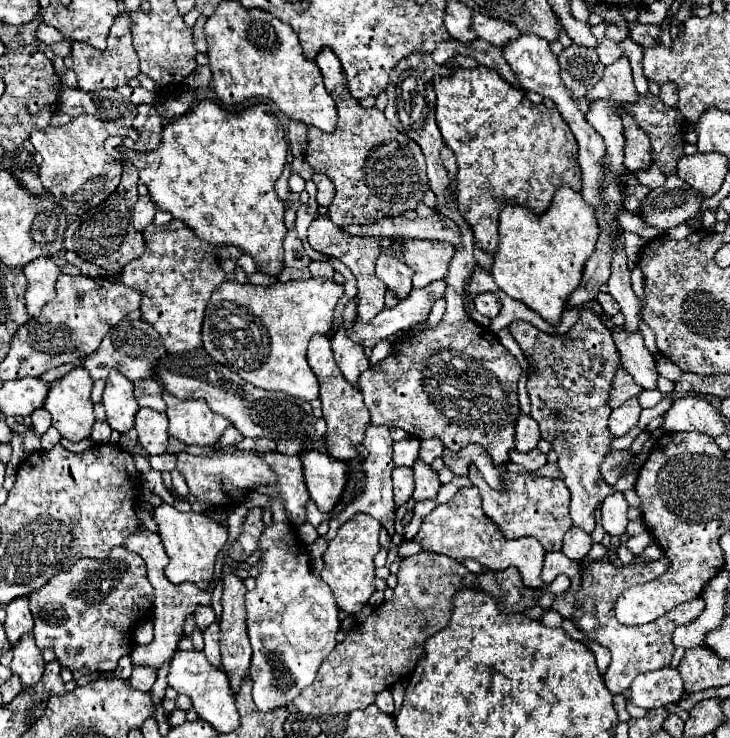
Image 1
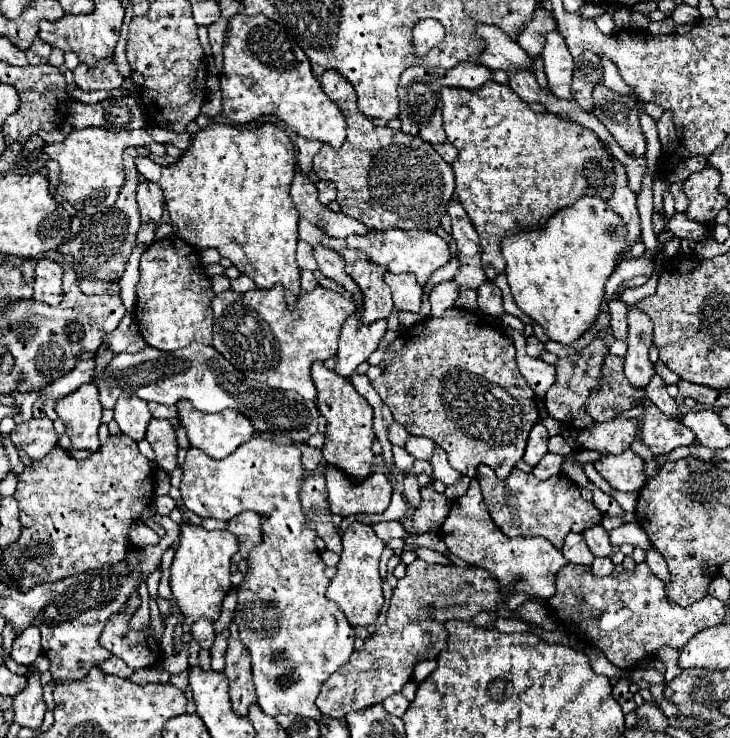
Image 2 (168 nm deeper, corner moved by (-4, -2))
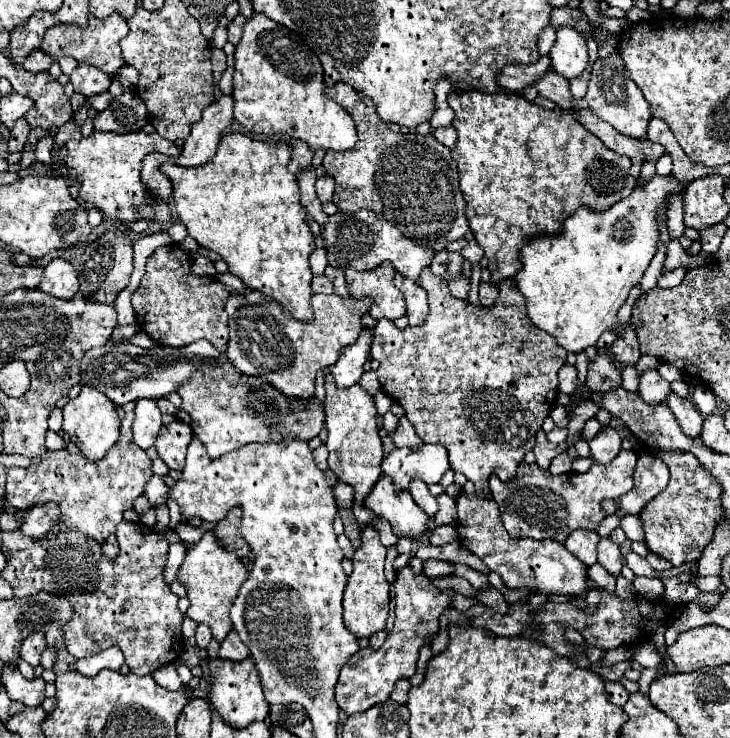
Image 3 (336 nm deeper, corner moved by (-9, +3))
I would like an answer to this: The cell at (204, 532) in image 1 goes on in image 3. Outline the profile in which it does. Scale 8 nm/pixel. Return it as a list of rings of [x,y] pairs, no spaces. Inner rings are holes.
[[[206,532],[202,540],[186,552],[186,560],[178,570],[178,580],[184,582],[184,586],[188,588],[190,608],[186,616],[192,618],[194,622],[208,624],[214,640],[222,642],[224,636],[232,630],[232,622],[228,616],[230,606],[234,604],[244,580],[248,580],[246,566],[236,558],[234,552],[224,550],[212,532]]]

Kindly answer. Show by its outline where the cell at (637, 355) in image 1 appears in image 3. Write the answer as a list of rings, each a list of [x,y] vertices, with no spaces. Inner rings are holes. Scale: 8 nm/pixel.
[[[674,392],[668,396],[666,404],[674,412],[674,416],[676,416],[678,424],[682,426],[684,434],[692,436],[692,438],[700,438],[700,426],[704,422],[704,416],[700,416],[700,412],[696,410],[696,406],[690,400],[680,398]]]

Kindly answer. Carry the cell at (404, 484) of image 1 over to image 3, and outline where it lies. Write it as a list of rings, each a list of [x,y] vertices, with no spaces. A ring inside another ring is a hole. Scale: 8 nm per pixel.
[[[412,480],[410,484],[410,494],[414,498],[414,502],[428,514],[428,516],[436,516],[438,512],[438,504],[436,504],[436,496],[430,494],[428,486],[420,480]]]

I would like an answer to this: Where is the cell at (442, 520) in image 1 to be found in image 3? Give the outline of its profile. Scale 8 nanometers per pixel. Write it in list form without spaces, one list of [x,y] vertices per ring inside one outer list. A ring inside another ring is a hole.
[[[466,482],[462,492],[456,498],[458,506],[458,534],[460,542],[476,554],[492,572],[496,572],[502,582],[512,588],[530,588],[538,590],[546,596],[550,594],[564,594],[564,596],[586,596],[588,594],[588,566],[578,560],[572,552],[564,548],[564,544],[556,540],[542,540],[536,542],[532,538],[512,538],[502,520],[500,510],[494,500],[486,500],[476,494],[476,488],[472,482]]]

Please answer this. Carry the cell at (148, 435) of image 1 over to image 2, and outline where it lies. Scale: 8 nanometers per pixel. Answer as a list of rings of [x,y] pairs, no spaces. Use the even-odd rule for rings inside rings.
[[[151,419],[147,427],[145,439],[151,443],[155,451],[155,461],[161,469],[173,471],[177,467],[177,439],[175,439],[175,429],[167,419]]]

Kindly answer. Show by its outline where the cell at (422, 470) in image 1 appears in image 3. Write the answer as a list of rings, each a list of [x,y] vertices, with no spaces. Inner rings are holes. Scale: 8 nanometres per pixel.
[[[442,494],[442,496],[438,496],[438,504],[440,504],[440,510],[434,518],[434,524],[436,526],[454,524],[456,522],[456,504],[454,504],[454,500],[448,494]]]

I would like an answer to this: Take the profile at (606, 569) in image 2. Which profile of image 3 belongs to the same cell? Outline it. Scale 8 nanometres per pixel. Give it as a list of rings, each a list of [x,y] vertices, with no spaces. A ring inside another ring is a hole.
[[[600,564],[590,566],[590,568],[588,568],[588,576],[590,576],[590,580],[596,584],[596,588],[600,588],[600,590],[604,590],[604,592],[608,592],[608,594],[614,594],[614,590],[616,590],[616,580],[612,578],[612,574],[604,572],[604,568],[602,568]]]

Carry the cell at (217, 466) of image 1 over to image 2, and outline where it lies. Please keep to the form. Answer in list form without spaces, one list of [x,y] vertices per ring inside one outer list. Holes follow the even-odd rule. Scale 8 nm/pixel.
[[[249,439],[235,453],[225,459],[211,459],[201,449],[191,447],[183,463],[183,483],[181,497],[189,511],[201,518],[214,518],[229,521],[245,510],[269,515],[269,521],[261,525],[263,541],[249,553],[249,571],[243,583],[237,587],[237,609],[235,621],[239,625],[239,635],[243,645],[251,653],[253,683],[257,689],[257,703],[263,713],[277,715],[299,715],[321,719],[315,699],[319,695],[321,683],[337,671],[353,653],[353,627],[343,617],[343,611],[325,597],[329,579],[323,575],[323,561],[319,549],[315,547],[315,531],[307,527],[301,503],[299,485],[305,475],[301,465],[301,453],[297,445],[281,445],[269,439]]]

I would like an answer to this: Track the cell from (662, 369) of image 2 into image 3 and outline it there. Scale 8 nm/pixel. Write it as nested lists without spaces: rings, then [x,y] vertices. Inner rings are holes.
[[[662,362],[662,364],[660,364],[660,368],[658,368],[658,372],[660,372],[660,374],[664,374],[668,382],[682,380],[682,372],[680,372],[676,366],[672,366],[672,364],[666,364],[666,362]]]

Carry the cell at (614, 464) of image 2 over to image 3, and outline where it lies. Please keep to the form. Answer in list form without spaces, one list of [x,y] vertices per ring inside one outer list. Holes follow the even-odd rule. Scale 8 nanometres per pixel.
[[[622,450],[608,466],[592,464],[592,468],[586,474],[576,474],[576,472],[566,472],[566,474],[550,474],[548,470],[538,468],[538,464],[526,464],[522,462],[518,466],[518,476],[512,482],[502,482],[496,476],[490,478],[490,494],[500,506],[502,512],[502,522],[506,530],[514,538],[534,538],[534,540],[556,540],[556,542],[566,542],[566,538],[578,530],[596,530],[598,524],[604,520],[604,512],[600,502],[604,498],[620,498],[622,494],[630,492],[634,486],[634,468],[636,468],[636,452],[634,450]]]

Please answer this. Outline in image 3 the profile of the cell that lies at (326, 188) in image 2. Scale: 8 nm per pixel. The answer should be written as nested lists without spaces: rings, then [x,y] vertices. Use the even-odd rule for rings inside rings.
[[[330,174],[320,176],[318,182],[316,182],[316,194],[318,194],[318,200],[320,200],[322,204],[330,202],[330,200],[332,200],[332,192],[334,192],[334,180],[332,180],[332,176],[330,176]]]

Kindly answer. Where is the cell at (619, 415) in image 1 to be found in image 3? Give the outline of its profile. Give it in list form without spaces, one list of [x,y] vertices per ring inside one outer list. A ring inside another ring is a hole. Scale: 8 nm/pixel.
[[[604,428],[598,438],[590,440],[590,454],[594,462],[608,464],[614,460],[614,456],[622,450],[622,436],[614,428]]]

